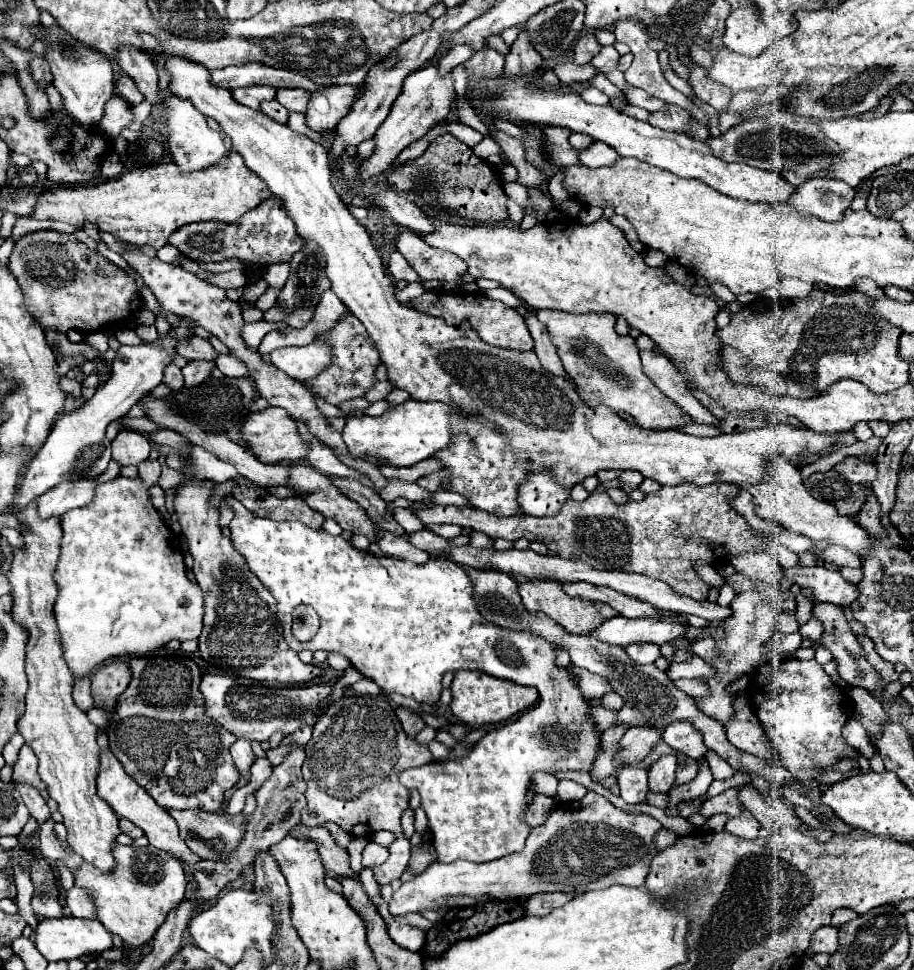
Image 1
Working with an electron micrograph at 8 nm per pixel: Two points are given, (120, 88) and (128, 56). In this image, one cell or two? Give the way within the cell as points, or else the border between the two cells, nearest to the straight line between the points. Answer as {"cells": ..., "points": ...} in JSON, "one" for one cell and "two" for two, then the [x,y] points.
{"cells":"two","points":[[120,73],[127,74],[129,77],[133,78],[133,81],[137,84],[139,91],[144,95],[144,102]]}

